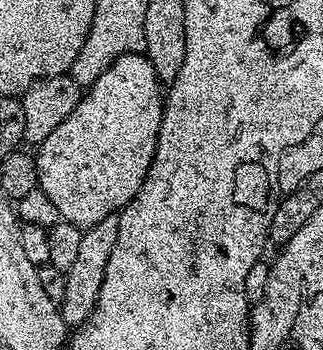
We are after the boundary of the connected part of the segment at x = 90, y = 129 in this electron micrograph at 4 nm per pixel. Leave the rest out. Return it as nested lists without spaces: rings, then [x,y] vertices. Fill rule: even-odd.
[[[143,53],[123,55],[81,94],[78,105],[46,141],[34,151],[38,190],[50,197],[61,220],[81,229],[98,225],[106,217],[123,211],[142,189],[146,173],[152,164],[158,141],[158,129],[164,112],[164,95],[160,78],[154,73],[148,56]]]

